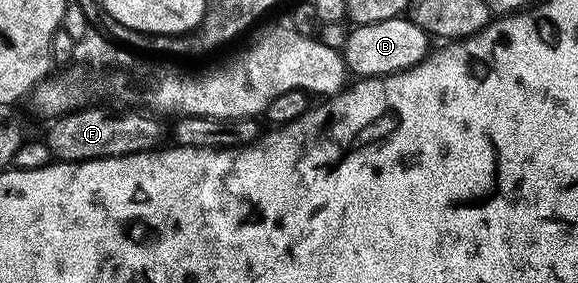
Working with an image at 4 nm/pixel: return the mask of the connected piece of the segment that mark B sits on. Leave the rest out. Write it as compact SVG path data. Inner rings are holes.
M405 16L384 19L380 23L354 25L346 34L346 46L340 51L347 70L355 78L386 77L390 73L403 73L413 65L426 60L432 49L431 38L415 21Z

